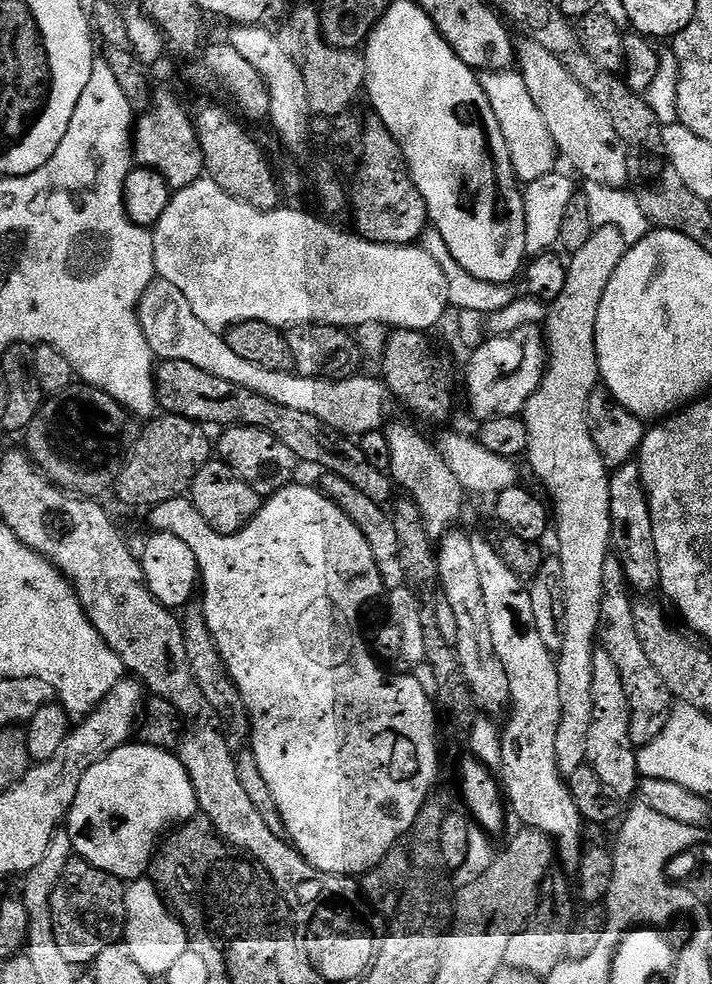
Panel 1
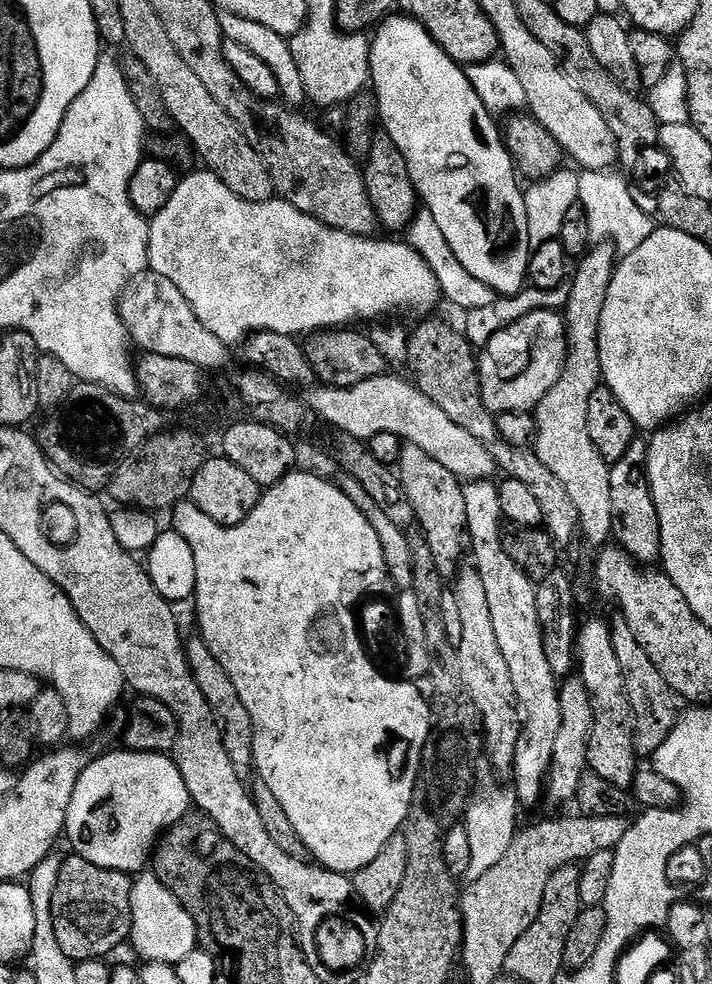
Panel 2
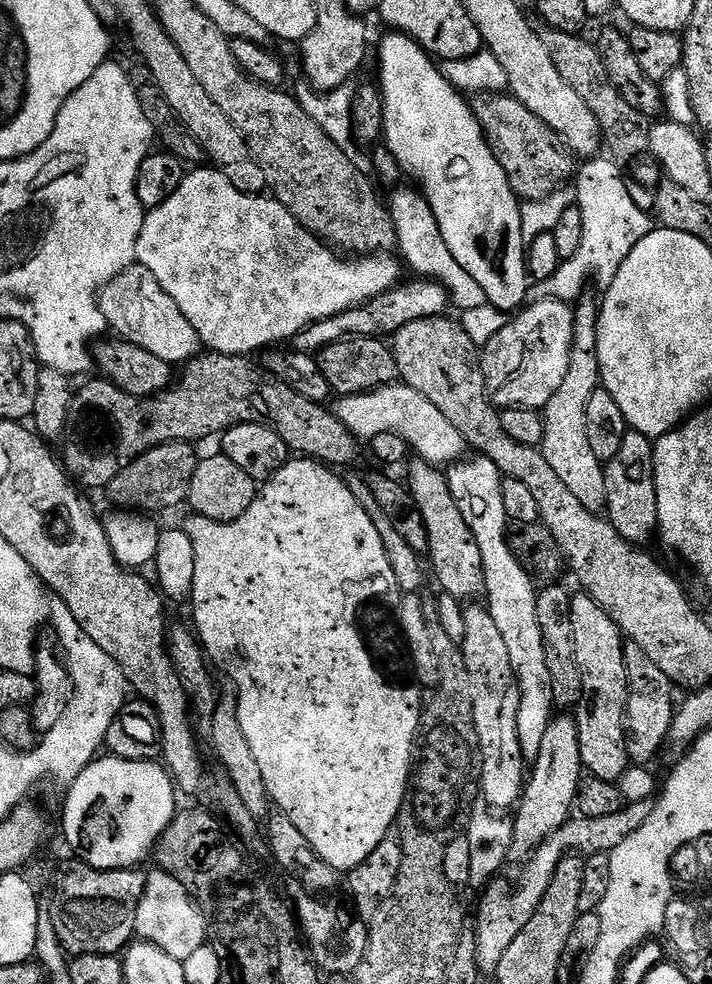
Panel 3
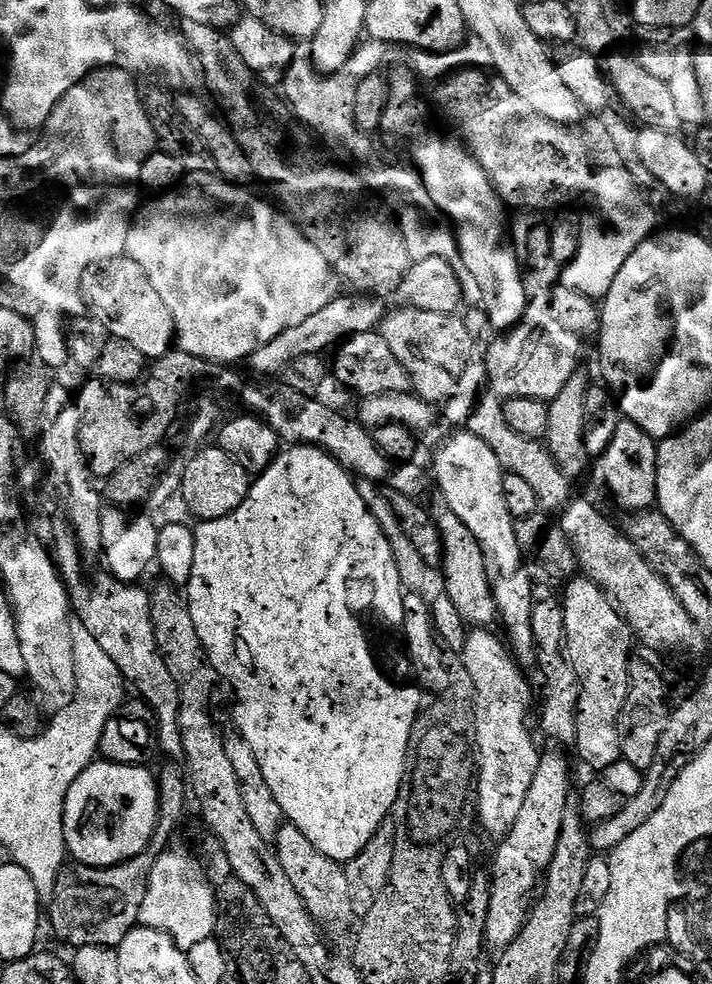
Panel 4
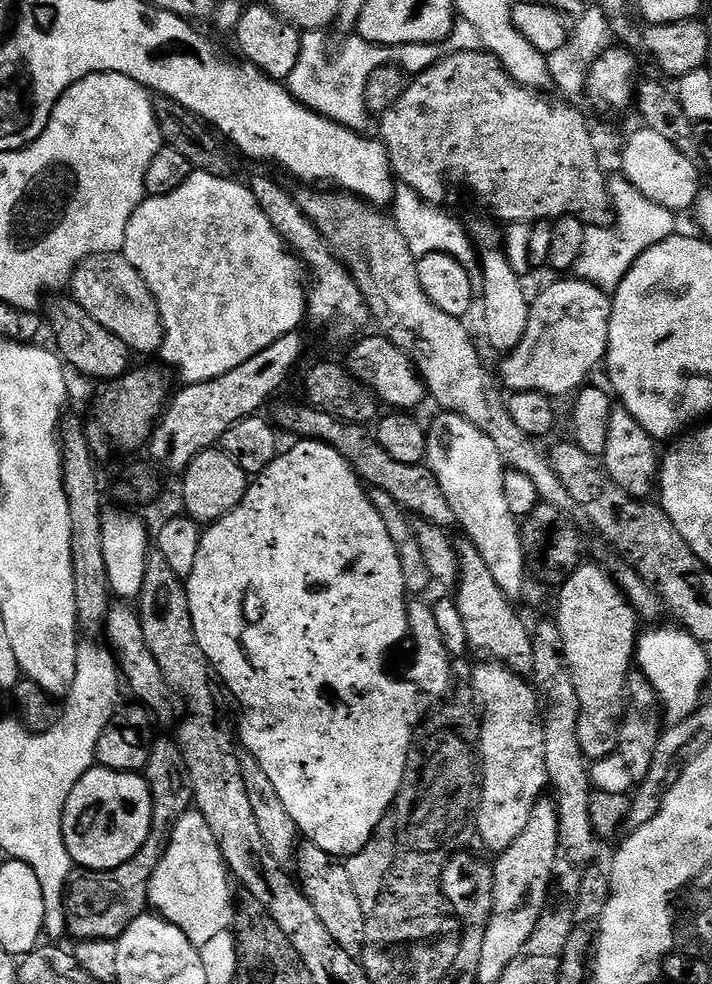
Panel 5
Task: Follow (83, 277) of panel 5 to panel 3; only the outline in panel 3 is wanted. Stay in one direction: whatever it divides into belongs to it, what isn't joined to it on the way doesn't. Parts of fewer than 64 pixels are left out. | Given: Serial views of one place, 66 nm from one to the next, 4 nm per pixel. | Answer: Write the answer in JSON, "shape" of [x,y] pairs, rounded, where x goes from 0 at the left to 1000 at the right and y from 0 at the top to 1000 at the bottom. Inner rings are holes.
{"shape":[[[194,266],[176,274],[164,285],[147,289],[139,303],[152,332],[167,345],[199,352],[199,356],[211,356],[211,360],[228,364],[235,370],[257,371],[282,357],[278,339],[256,315],[250,315],[250,307],[244,307],[244,303],[228,295],[222,283],[216,283],[216,278],[211,278],[211,274]]]}

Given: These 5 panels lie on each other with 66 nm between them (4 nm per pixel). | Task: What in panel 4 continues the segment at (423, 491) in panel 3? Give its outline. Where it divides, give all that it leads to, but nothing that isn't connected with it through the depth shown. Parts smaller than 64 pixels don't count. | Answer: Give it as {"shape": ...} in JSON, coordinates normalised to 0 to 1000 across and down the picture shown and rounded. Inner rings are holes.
{"shape":[[[612,506],[604,512],[604,519],[610,530],[615,535],[615,543],[621,543],[621,555],[624,556],[624,581],[622,605],[638,612],[643,624],[649,624],[653,634],[663,638],[690,639],[691,633],[698,633],[702,621],[694,608],[694,600],[688,596],[688,587],[683,583],[683,567],[677,563],[677,555],[671,555],[671,547],[666,547],[666,542],[632,518],[629,511],[622,506]]]}

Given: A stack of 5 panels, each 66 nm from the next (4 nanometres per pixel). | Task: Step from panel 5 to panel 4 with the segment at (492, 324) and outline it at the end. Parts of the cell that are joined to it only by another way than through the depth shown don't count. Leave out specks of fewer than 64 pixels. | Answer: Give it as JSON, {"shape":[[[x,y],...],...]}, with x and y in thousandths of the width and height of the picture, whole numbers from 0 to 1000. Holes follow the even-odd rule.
{"shape":[[[601,138],[597,140],[597,142],[590,142],[584,147],[580,148],[579,163],[581,165],[579,167],[581,168],[584,175],[587,175],[591,182],[596,183],[597,191],[603,194],[604,201],[607,201],[610,206],[612,206],[612,210],[615,210],[617,214],[622,216],[625,221],[628,221],[628,223],[632,225],[633,231],[638,233],[640,249],[645,252],[643,260],[647,265],[652,263],[652,271],[649,268],[650,275],[664,279],[666,283],[670,284],[673,294],[677,295],[677,314],[687,321],[688,327],[692,329],[697,335],[718,335],[723,333],[725,330],[730,328],[733,322],[739,319],[739,315],[742,314],[742,307],[744,304],[744,296],[742,297],[740,291],[736,290],[736,280],[733,277],[730,277],[730,268],[733,272],[732,261],[728,259],[728,256],[728,261],[725,261],[725,256],[722,253],[719,253],[719,244],[716,241],[713,241],[713,232],[716,236],[716,226],[713,230],[712,217],[715,218],[715,216],[711,214],[711,208],[708,204],[704,203],[702,198],[697,196],[697,190],[691,188],[691,184],[687,183],[683,173],[676,167],[673,167],[673,165],[669,163],[669,160],[657,153],[656,149],[653,149],[653,147],[640,140],[636,140],[636,142],[622,142],[622,140],[618,138]]]}

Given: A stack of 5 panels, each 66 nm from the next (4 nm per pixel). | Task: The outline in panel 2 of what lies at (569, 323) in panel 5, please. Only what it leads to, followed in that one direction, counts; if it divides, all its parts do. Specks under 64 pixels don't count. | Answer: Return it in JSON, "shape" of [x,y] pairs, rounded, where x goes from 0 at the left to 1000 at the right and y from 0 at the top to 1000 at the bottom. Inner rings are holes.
{"shape":[[[772,314],[750,315],[736,323],[730,323],[728,327],[722,327],[721,330],[712,331],[702,338],[694,339],[673,359],[677,409],[692,421],[704,419],[751,420],[761,404],[767,404],[767,400],[778,396],[778,388],[787,386],[796,363],[798,332],[792,330],[791,320],[785,316]]]}

